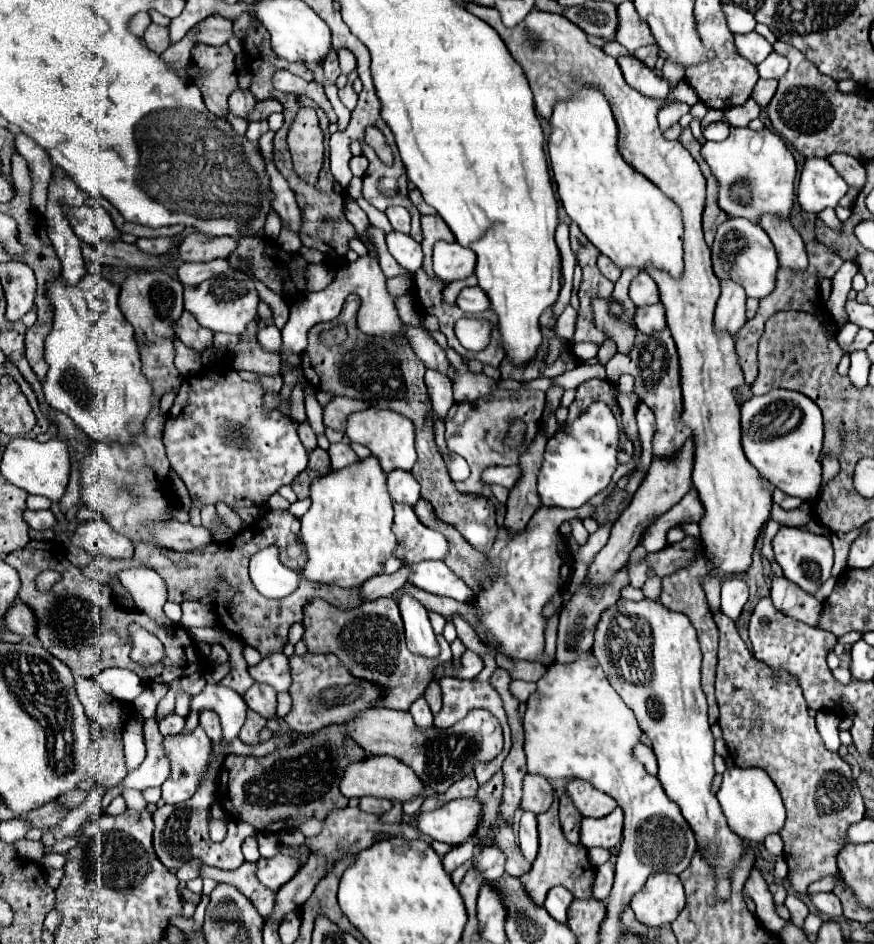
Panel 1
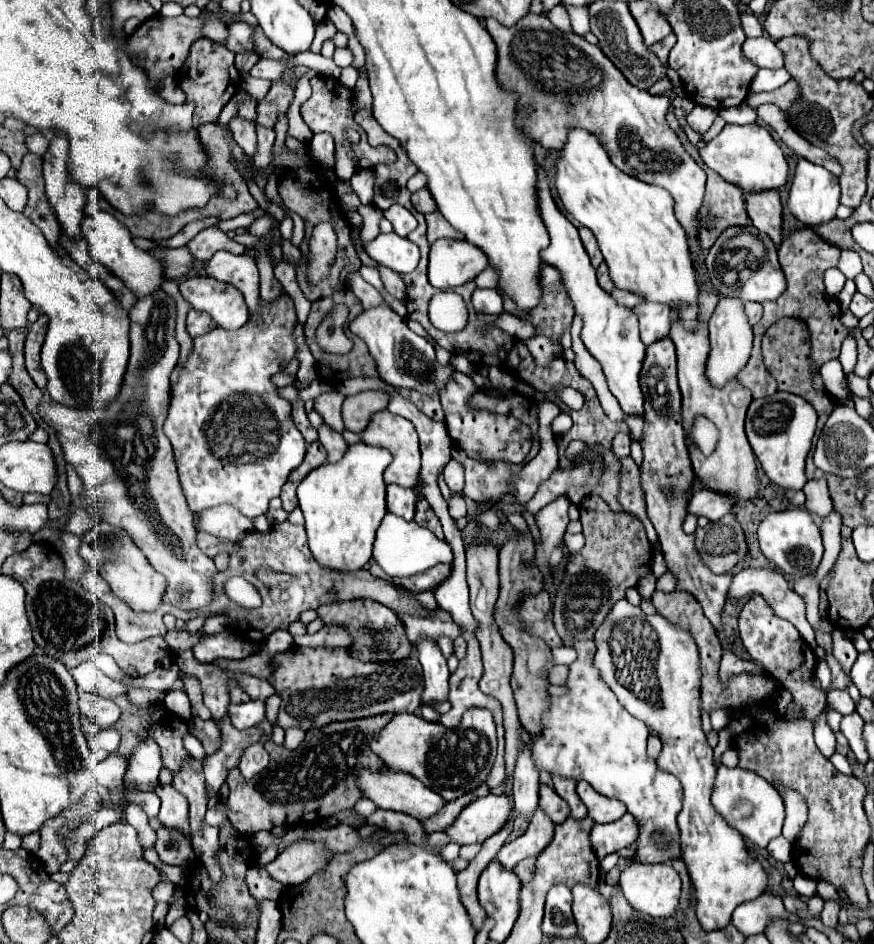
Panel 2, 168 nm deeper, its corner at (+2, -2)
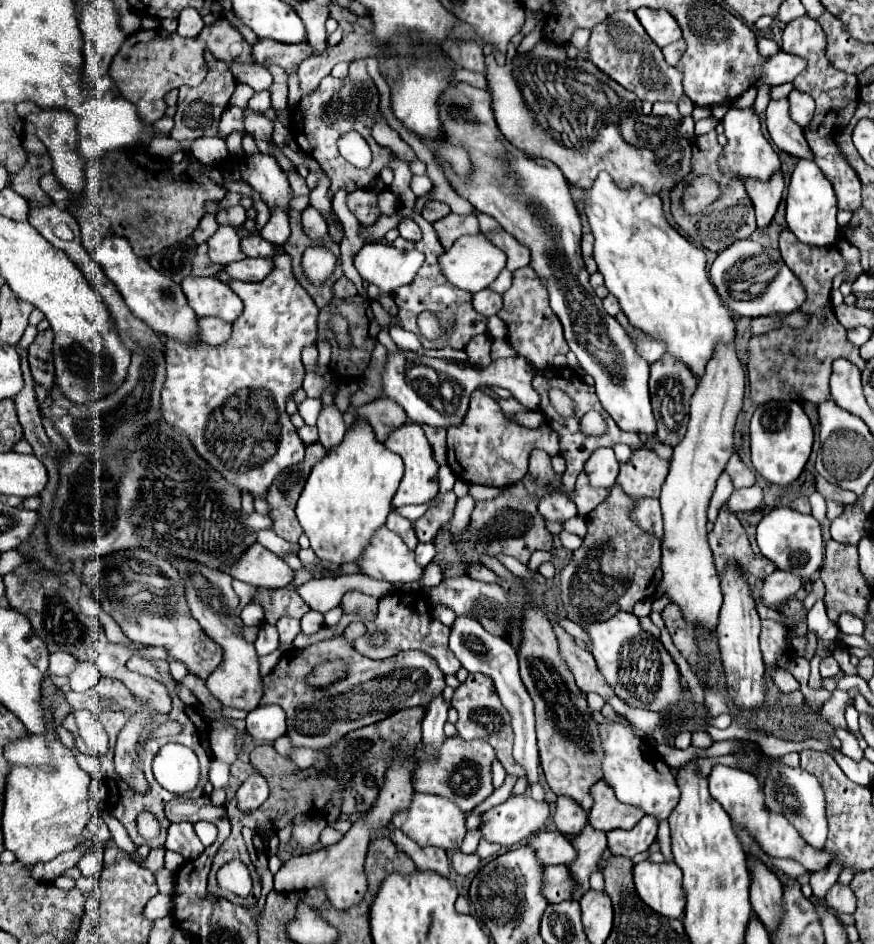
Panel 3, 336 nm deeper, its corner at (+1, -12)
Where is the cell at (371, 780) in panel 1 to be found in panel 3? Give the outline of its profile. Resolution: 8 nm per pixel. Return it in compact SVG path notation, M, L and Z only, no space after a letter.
M413 794L413 800L407 810L393 814L393 826L405 832L409 838L421 846L439 846L445 850L457 850L465 838L465 814L451 802L435 794Z

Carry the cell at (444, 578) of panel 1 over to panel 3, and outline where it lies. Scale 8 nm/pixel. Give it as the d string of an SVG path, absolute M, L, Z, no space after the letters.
M467 614L457 616L455 624L451 626L451 636L449 636L449 648L455 652L459 658L461 666L467 668L469 672L483 672L491 676L495 682L495 690L505 706L505 710L511 716L511 726L515 734L513 742L513 758L519 762L519 766L525 768L525 776L529 786L533 786L539 780L539 750L537 750L537 738L535 738L535 714L533 714L533 700L529 698L529 692L525 690L521 678L519 678L519 666L517 666L517 654L509 642L505 642L499 636L493 636L485 632L485 628L475 620L469 618Z

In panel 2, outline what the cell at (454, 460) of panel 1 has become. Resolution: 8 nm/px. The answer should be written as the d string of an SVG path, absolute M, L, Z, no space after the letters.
M452 459L444 468L443 475L446 484L453 493L461 493L464 487L464 469Z

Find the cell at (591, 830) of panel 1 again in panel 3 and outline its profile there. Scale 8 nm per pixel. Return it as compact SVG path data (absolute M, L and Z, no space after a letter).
M643 816L631 830L611 830L607 832L607 850L611 856L633 858L645 852L657 836L657 820Z

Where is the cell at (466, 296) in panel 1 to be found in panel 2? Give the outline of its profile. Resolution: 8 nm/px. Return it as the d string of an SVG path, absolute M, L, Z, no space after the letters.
M476 288L472 294L472 306L482 314L500 314L502 312L502 296L498 290L482 290Z

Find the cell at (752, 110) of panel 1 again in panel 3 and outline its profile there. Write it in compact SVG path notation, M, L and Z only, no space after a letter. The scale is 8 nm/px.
M787 98L771 100L765 112L765 124L771 140L775 146L795 158L813 160L813 152L803 136L803 128L797 126L789 116L789 104Z

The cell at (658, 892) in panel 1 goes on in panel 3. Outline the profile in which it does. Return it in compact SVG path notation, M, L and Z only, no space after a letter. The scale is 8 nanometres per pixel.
M639 862L633 868L637 896L657 914L679 918L685 910L685 892L681 886L681 868L675 862L653 864Z

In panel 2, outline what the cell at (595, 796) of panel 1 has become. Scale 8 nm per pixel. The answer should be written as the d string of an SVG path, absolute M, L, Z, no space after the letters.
M584 780L578 782L578 796L588 806L588 816L594 822L600 822L600 824L604 824L604 822L616 822L616 820L620 820L628 812L620 800L614 800L614 798L598 794Z

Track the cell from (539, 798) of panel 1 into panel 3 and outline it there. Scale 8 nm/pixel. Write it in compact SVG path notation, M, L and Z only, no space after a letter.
M559 796L555 802L553 822L561 834L577 834L587 822L587 812L581 810L581 806L577 806L571 798Z

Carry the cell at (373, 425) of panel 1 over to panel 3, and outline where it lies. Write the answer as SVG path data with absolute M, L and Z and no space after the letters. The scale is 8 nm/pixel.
M405 424L389 434L389 438L383 442L391 452L399 454L405 464L405 474L401 478L401 484L393 496L393 506L405 506L405 504L423 504L431 500L437 494L437 462L433 458L433 450L421 430L419 424Z

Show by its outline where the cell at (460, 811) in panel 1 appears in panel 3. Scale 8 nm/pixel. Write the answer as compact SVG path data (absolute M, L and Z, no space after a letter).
M511 796L507 802L481 816L481 838L501 846L515 846L533 836L545 824L549 804L535 802L531 796Z

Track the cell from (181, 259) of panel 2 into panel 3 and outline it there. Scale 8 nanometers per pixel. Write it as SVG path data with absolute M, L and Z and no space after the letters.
M201 244L193 256L193 262L191 262L191 276L213 276L219 270L223 270L223 266L213 264L207 258L207 244Z

